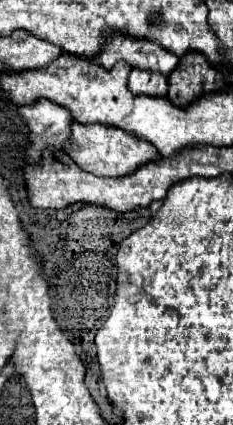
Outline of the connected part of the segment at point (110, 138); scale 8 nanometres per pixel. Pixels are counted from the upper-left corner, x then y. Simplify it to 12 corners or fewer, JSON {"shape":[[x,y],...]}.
{"shape":[[73,124],[67,154],[97,176],[133,174],[161,156],[111,126]]}

